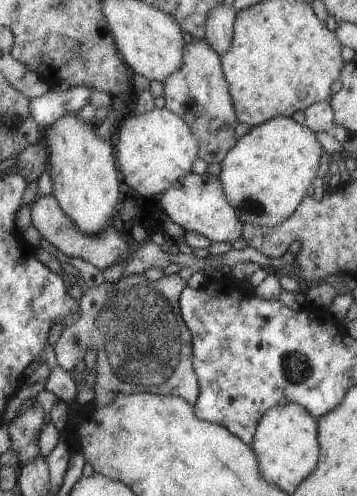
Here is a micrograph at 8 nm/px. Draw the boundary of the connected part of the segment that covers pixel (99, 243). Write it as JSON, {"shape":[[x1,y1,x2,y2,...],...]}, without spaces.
{"shape":[[52,194,36,199,30,203,31,225,48,243,51,243,58,251,61,251,67,257,78,257,82,261,87,261,98,268,101,272,114,265,115,263,124,263,128,261,131,254,132,242,128,230,118,232,114,226,108,226,102,232,95,236,89,236,82,233,79,227,60,209,59,202]]}

